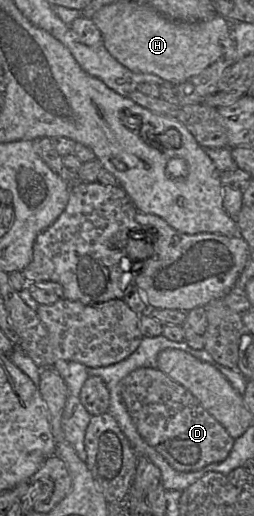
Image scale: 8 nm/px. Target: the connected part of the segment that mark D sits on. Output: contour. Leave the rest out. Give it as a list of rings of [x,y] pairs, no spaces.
[[[158,368],[132,371],[121,381],[120,391],[139,435],[178,471],[199,471],[229,455],[235,439],[187,389]]]

